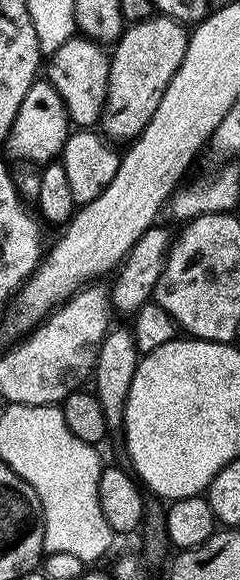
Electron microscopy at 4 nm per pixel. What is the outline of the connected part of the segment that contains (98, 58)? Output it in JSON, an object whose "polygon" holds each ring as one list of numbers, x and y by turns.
{"polygon":[[84,36,69,38,53,54,48,55,47,80,63,96,69,121,77,128,93,128,105,114,105,97,109,91,109,59,106,47]]}

